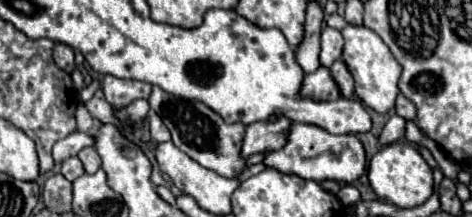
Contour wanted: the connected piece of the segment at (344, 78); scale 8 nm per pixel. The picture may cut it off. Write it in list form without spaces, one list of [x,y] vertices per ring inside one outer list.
[[[338,59],[338,61],[330,67],[330,71],[332,71],[334,81],[336,81],[338,87],[340,87],[340,93],[342,93],[344,97],[352,97],[352,95],[354,95],[354,77],[350,75],[350,71],[348,71],[344,59]]]

